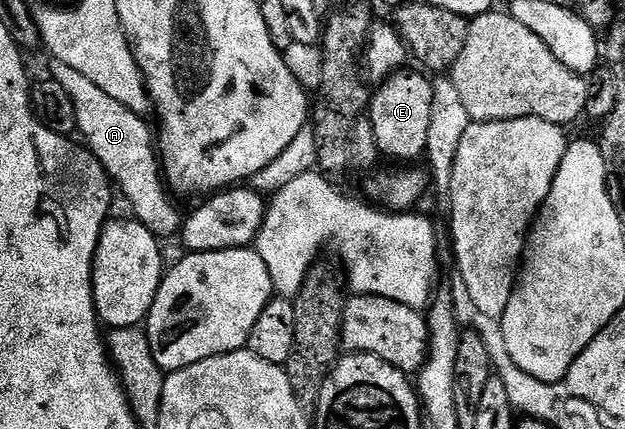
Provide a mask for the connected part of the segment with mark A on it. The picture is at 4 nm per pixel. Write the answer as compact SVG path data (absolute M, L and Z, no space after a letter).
M51 61L49 65L49 77L55 78L60 88L68 92L72 108L76 108L77 133L82 134L81 141L96 156L96 160L100 160L117 193L119 190L126 197L131 210L129 213L140 224L144 224L144 228L148 228L148 232L152 232L155 238L165 240L173 234L175 237L180 230L180 214L178 218L178 210L170 199L172 194L164 181L164 171L156 153L156 138L153 133L150 135L147 119L112 100L108 92L96 88L92 80L68 68L68 64Z

